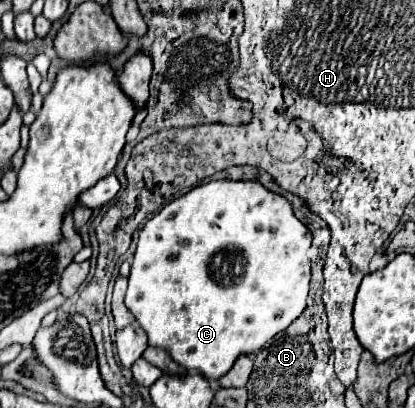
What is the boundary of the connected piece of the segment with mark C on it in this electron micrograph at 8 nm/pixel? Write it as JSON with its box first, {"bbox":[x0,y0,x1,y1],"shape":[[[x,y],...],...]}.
{"bbox":[126,179,312,391],"shape":[[[232,179],[208,181],[204,185],[194,187],[188,193],[176,197],[174,201],[166,203],[164,209],[142,227],[142,231],[138,235],[138,247],[134,253],[130,277],[128,277],[126,307],[134,315],[138,325],[142,325],[142,329],[146,331],[150,347],[160,347],[160,349],[168,351],[170,357],[182,367],[196,367],[198,373],[202,373],[210,381],[210,387],[216,391],[218,379],[234,367],[234,361],[240,355],[248,355],[252,351],[262,349],[266,345],[266,341],[270,341],[276,333],[284,331],[306,309],[310,277],[312,277],[312,261],[308,257],[310,243],[312,243],[312,231],[294,215],[292,203],[284,195],[266,189],[258,181],[232,181]]]}

